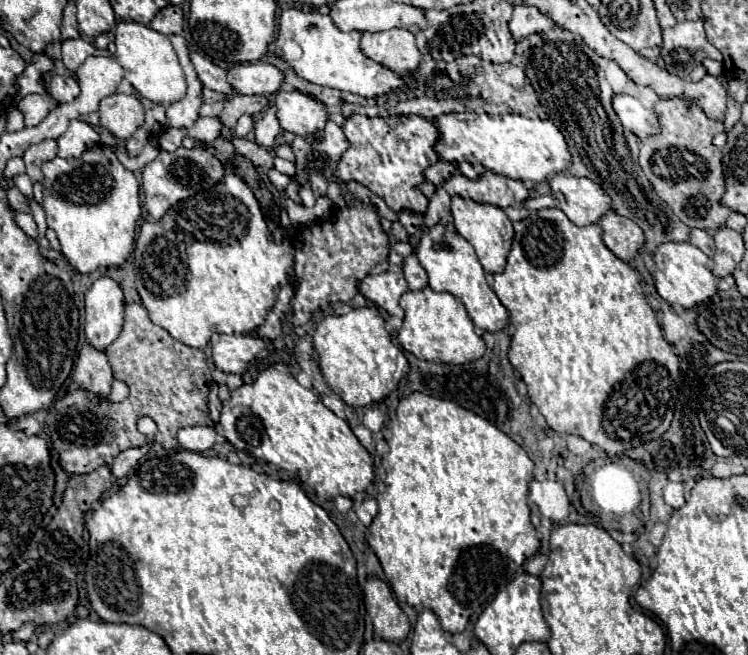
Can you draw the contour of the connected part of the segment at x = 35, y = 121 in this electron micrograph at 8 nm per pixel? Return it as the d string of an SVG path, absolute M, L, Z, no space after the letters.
M31 93L31 95L25 95L17 103L17 109L25 117L25 127L33 127L33 125L39 125L49 115L49 111L53 109L53 101L47 93L43 93L43 95Z

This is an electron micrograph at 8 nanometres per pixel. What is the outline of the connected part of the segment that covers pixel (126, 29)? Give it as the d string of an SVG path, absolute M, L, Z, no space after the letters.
M119 21L115 27L115 45L115 59L125 69L125 79L137 89L141 97L165 105L175 103L185 95L185 73L167 35L135 21Z

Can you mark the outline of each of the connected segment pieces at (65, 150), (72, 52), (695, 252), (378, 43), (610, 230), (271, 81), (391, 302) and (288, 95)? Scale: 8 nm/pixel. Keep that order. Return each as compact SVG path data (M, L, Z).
M71 121L67 131L57 139L59 147L59 157L69 159L69 157L79 157L83 151L99 145L99 133L85 121Z
M69 39L69 41L63 41L63 63L67 69L75 71L89 55L109 55L109 51L101 51L97 49L95 45L91 45L89 41L85 39Z
M663 243L659 251L653 255L655 261L655 287L657 293L669 301L671 305L681 305L685 309L693 309L699 303L705 303L713 295L717 295L719 277L713 273L713 259L707 257L693 243Z
M389 29L381 33L363 33L361 49L373 61L381 61L381 65L393 69L395 73L413 73L421 63L421 51L415 47L415 35L407 29Z
M609 211L607 215L603 215L599 225L603 227L605 245L619 259L633 261L637 257L637 253L643 249L643 243L645 243L643 231L635 221L621 217L615 211Z
M239 63L229 69L227 81L243 95L271 95L283 85L283 71L271 63Z
M379 273L365 277L357 283L357 289L363 297L373 301L377 307L385 309L389 315L403 319L399 297L409 289L403 273Z
M297 89L279 91L275 97L275 107L281 129L295 135L313 135L315 131L321 131L327 123L325 105L317 97L301 93Z

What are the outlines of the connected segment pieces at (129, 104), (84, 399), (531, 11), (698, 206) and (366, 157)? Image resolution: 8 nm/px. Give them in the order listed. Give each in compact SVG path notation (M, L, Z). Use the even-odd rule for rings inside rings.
M115 93L101 101L99 115L103 129L111 131L117 139L127 141L143 125L145 107L135 95Z
M127 303L123 331L105 353L111 357L115 379L127 383L129 397L121 403L111 403L101 397L99 403L99 395L79 387L57 399L45 421L45 433L59 451L61 467L67 473L91 473L99 465L111 465L119 451L147 445L147 437L137 431L139 415L153 417L159 429L155 441L165 449L175 449L179 445L177 431L181 427L215 425L207 407L211 369L205 353L175 341L163 327L151 323L141 303Z
M517 5L509 21L509 29L515 39L523 39L533 33L543 33L543 29L551 31L551 27L555 27L555 21L531 5Z
M659 99L655 105L661 133L641 143L639 165L657 195L673 209L673 213L687 225L697 229L719 229L725 225L731 209L721 205L725 193L725 179L721 167L721 151L711 143L725 127L709 119L701 109L683 99Z
M351 115L343 125L343 133L351 141L351 147L343 153L335 173L341 181L347 183L357 179L383 197L395 211L411 209L413 213L425 213L427 197L417 191L417 185L425 181L423 169L439 161L433 151L433 143L439 139L439 133L431 121L419 115L397 115L387 119Z

